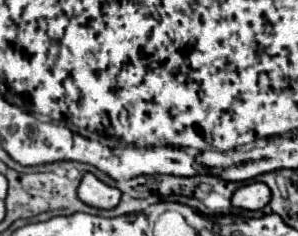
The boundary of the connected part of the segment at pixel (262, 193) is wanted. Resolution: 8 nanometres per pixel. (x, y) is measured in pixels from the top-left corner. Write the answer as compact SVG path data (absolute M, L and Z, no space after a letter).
M253 182L253 184L245 184L237 188L231 198L231 204L237 208L245 208L245 210L259 210L269 200L271 200L271 190L267 188L267 184Z

